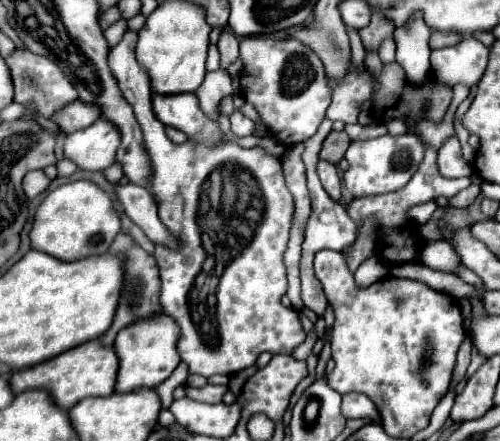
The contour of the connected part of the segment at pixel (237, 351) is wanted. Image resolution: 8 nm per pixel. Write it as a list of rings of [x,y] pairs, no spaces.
[[[127,31],[123,35],[123,39],[111,49],[109,53],[109,67],[113,69],[113,75],[117,77],[119,81],[119,87],[123,91],[123,97],[127,99],[127,103],[133,107],[135,111],[135,117],[143,129],[143,137],[145,137],[145,147],[151,155],[151,161],[153,161],[153,189],[151,193],[155,195],[157,199],[157,205],[159,205],[159,217],[163,221],[163,225],[177,237],[179,245],[181,245],[181,251],[171,251],[171,249],[165,249],[165,247],[155,247],[155,259],[157,259],[157,267],[159,267],[159,279],[161,279],[161,291],[163,291],[163,297],[161,297],[161,307],[167,315],[171,315],[179,327],[181,327],[181,339],[179,339],[179,353],[181,353],[181,359],[187,363],[189,367],[189,373],[197,373],[197,375],[203,375],[203,377],[211,377],[211,375],[233,375],[237,371],[243,371],[251,365],[255,365],[257,357],[263,353],[263,351],[269,351],[269,353],[285,353],[285,355],[291,355],[293,349],[297,345],[301,345],[305,341],[305,333],[303,333],[303,327],[301,327],[301,321],[299,321],[299,315],[285,307],[281,303],[281,297],[285,295],[287,291],[287,277],[285,277],[285,265],[283,265],[283,253],[287,249],[287,241],[289,241],[289,229],[291,229],[291,215],[293,215],[293,195],[289,193],[287,185],[285,185],[285,179],[283,179],[283,171],[281,171],[281,161],[267,155],[261,147],[253,147],[253,149],[243,149],[239,147],[235,141],[223,141],[223,143],[217,143],[217,145],[211,145],[211,147],[205,147],[205,145],[197,145],[197,143],[191,143],[191,141],[185,141],[183,145],[175,145],[167,139],[165,135],[165,125],[157,121],[153,109],[151,109],[151,85],[149,85],[149,77],[147,73],[143,71],[143,67],[137,63],[135,59],[135,45],[137,45],[137,31]]]

